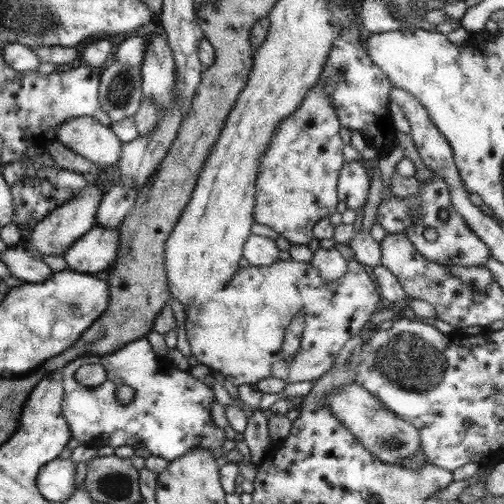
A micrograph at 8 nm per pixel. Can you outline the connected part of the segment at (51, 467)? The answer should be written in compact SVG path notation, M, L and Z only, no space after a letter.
M55 458L39 468L36 476L36 487L47 502L63 502L74 489L75 462L69 458Z

